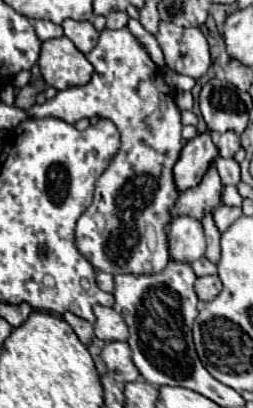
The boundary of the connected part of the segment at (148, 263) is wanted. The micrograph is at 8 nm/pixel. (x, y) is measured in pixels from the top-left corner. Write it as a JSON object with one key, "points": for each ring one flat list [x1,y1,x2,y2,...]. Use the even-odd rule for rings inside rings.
{"points":[[121,28,121,30,103,30,101,36,99,36,97,46,95,46,89,54,85,54,85,56,87,56,87,60,89,60,89,62,93,64,93,68,95,68,93,78,91,78,85,86,75,86,75,88,61,90,61,92,57,92,57,96,55,96,53,100,47,100,45,104,35,104,35,106,31,106,31,108,27,110,27,116,29,116,29,118,47,118,47,116,55,116,55,118,61,118,61,120,65,120,65,122,69,122,69,124,75,124,75,122,81,120,81,118,107,118,107,120,111,120,111,122,117,126,117,130,119,130,119,134,121,134,121,148,119,148,119,152,117,152,117,156,113,158,113,162,109,164,109,168,107,168,107,170,101,174,101,178,97,180,97,184,95,184,95,196,93,196,91,206,89,206,89,208,81,214,81,218,77,220,77,228,75,228,75,246,77,246,77,250,93,264,95,270,109,272,109,274,127,274,127,272,133,272,133,274,157,274,157,272,161,272,161,270,167,266,167,262,169,262,167,236,165,236,165,232,163,232,163,224,165,224,165,220,169,220,169,208,171,208,171,206,175,204,175,200,179,198,179,192,175,190,175,184,173,184,173,164,177,162,179,152,181,152,183,146,187,144,187,140,181,136,181,112,179,112,177,106,175,106,175,96,173,96,171,92,165,92,163,88,159,88,159,86,167,86,165,80,163,80,163,76,161,76,161,72,159,72,159,68,153,64,153,60,151,60,149,54,147,54,147,50,137,42,137,38,135,38,127,28],[145,86,157,86,157,92,155,92,157,102,155,102,155,104,149,100,149,90,147,90],[95,214,103,214,103,218,105,218,105,230,103,230,103,234,99,234,99,230,97,230,97,224,95,224,95,220,93,220]]}

